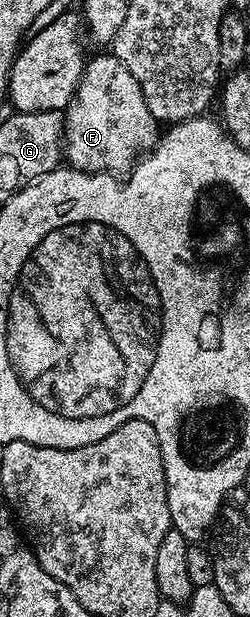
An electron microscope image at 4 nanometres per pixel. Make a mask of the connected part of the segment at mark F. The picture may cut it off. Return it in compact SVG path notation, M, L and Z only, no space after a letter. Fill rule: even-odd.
M113 53L98 54L95 58L93 55L82 70L82 79L76 88L74 99L64 111L65 161L75 170L126 172L133 167L143 152L153 150L159 137L160 123L152 116L136 76L132 76L132 72L128 72L128 68L124 68L124 64L119 58L115 58Z

